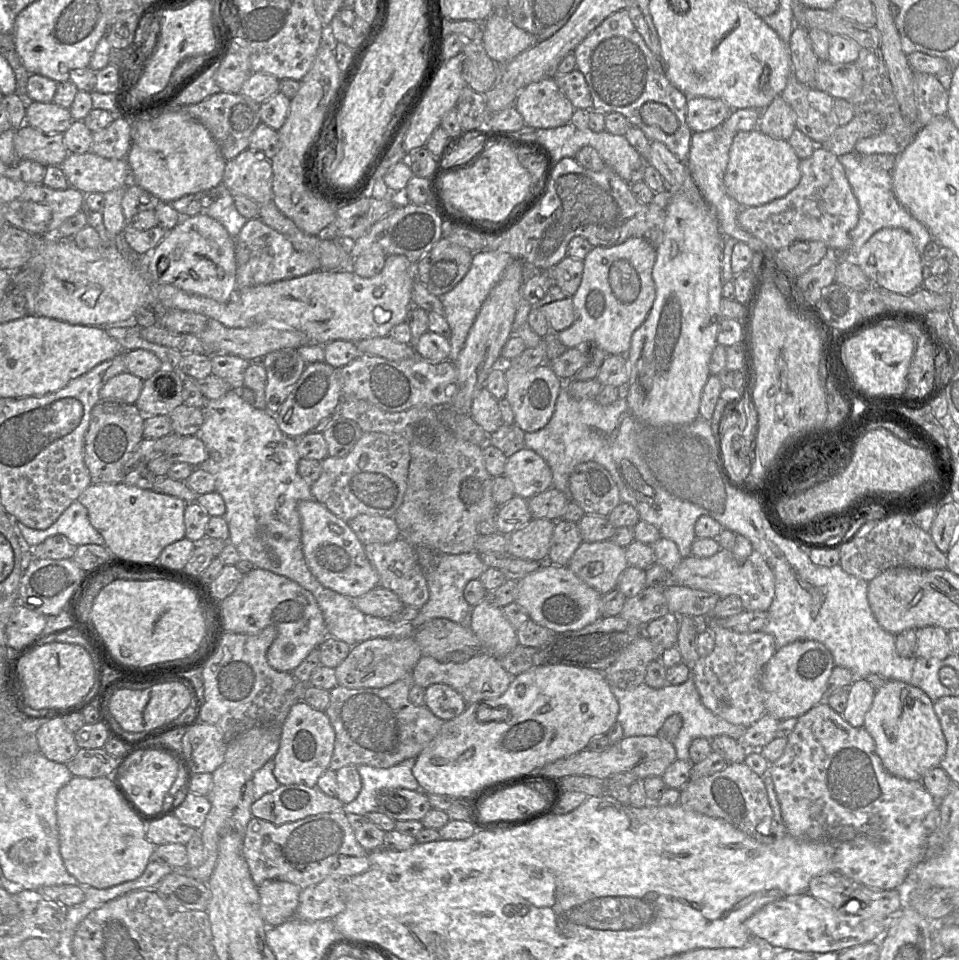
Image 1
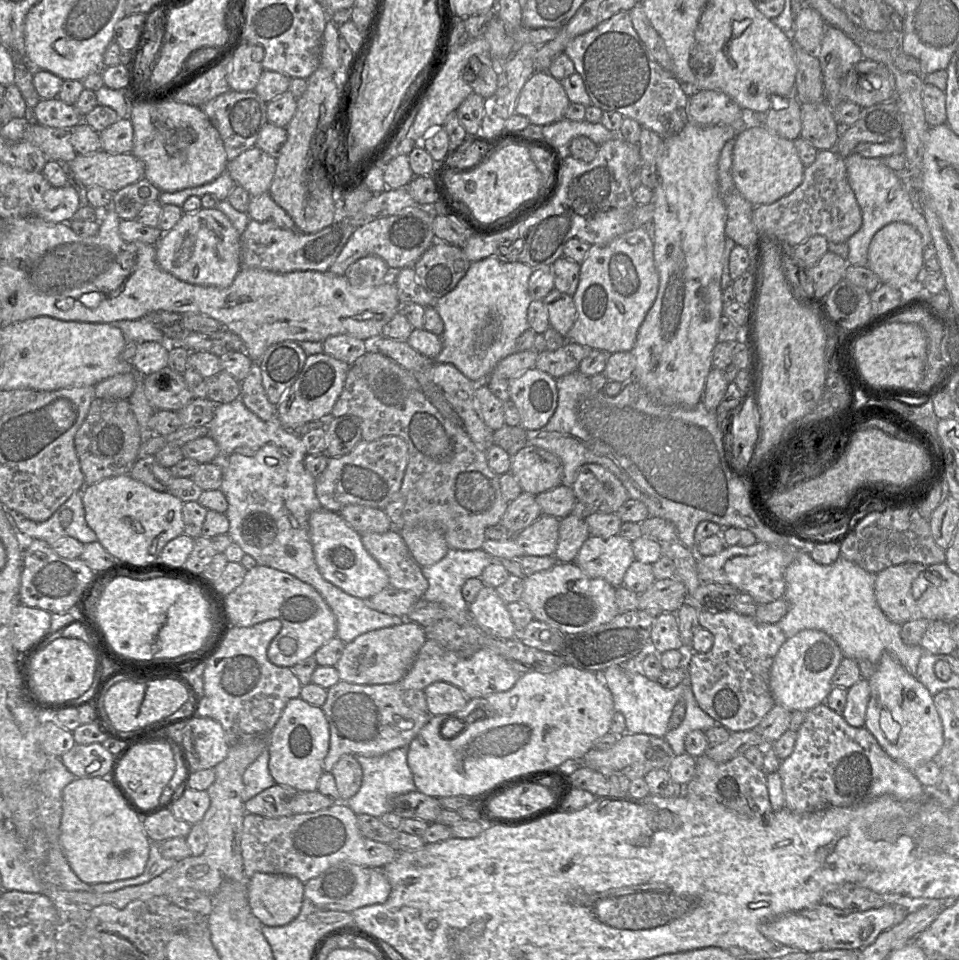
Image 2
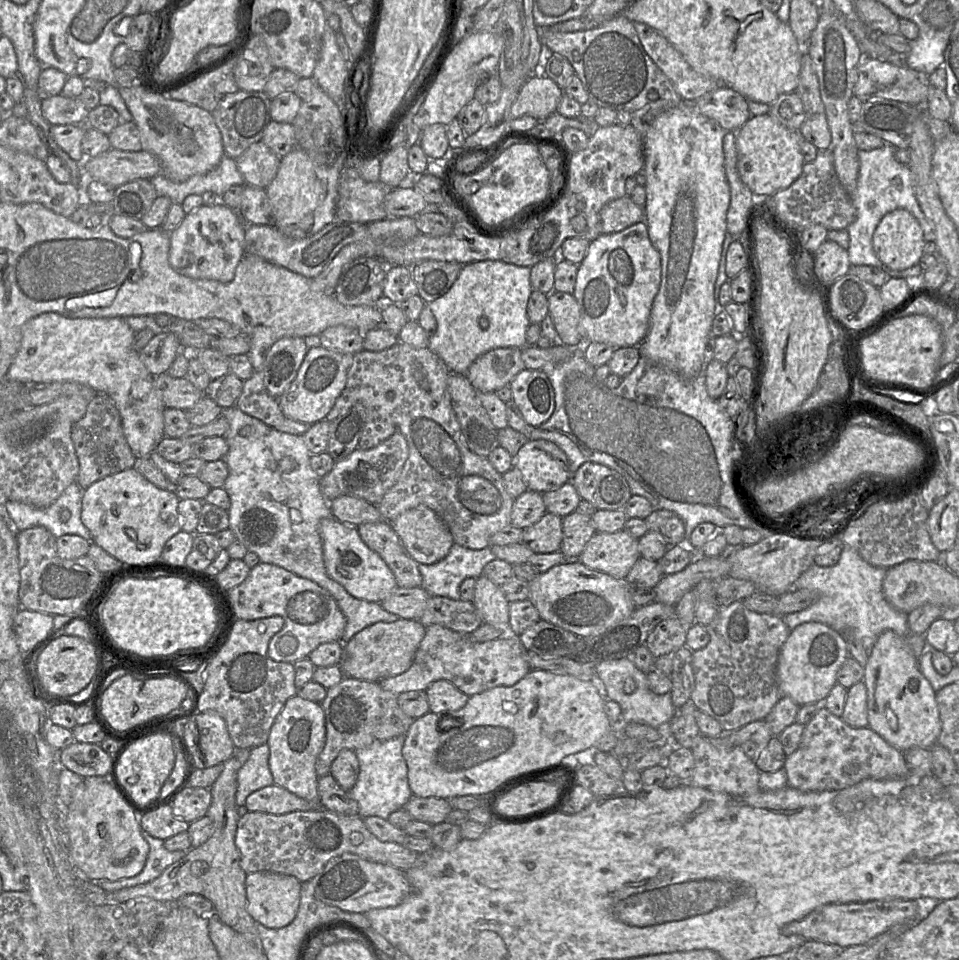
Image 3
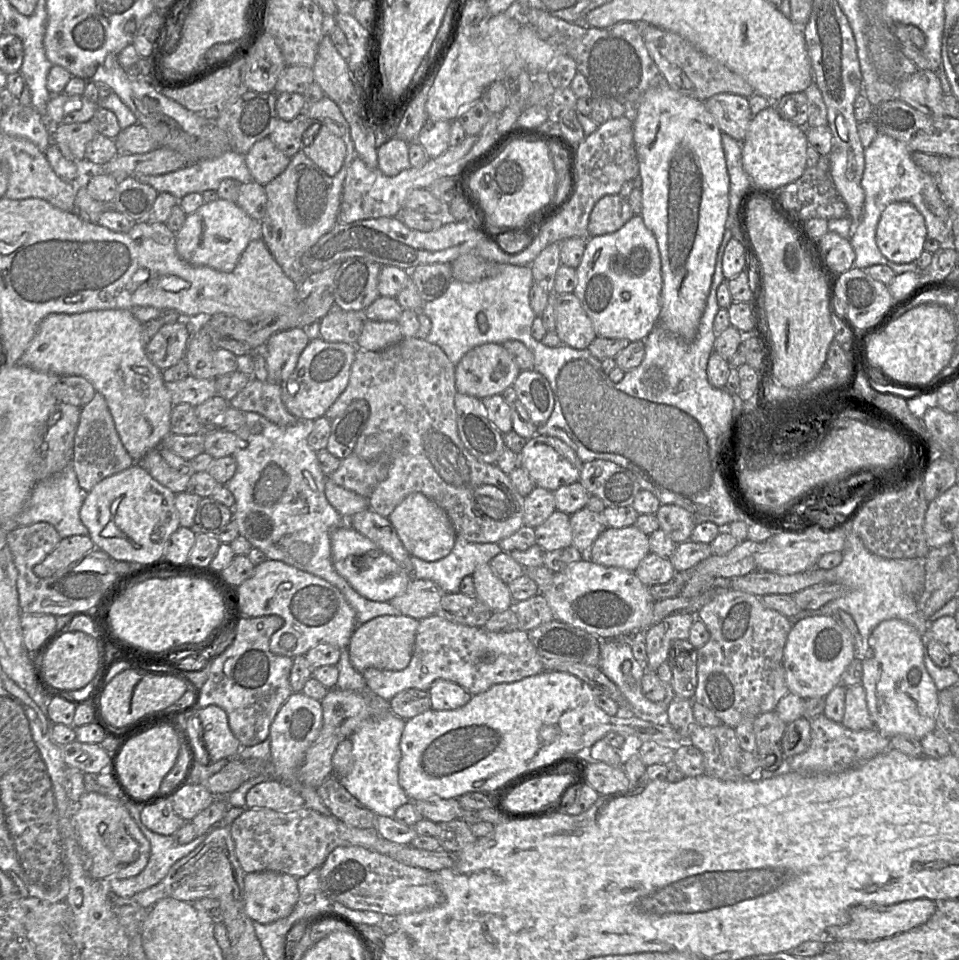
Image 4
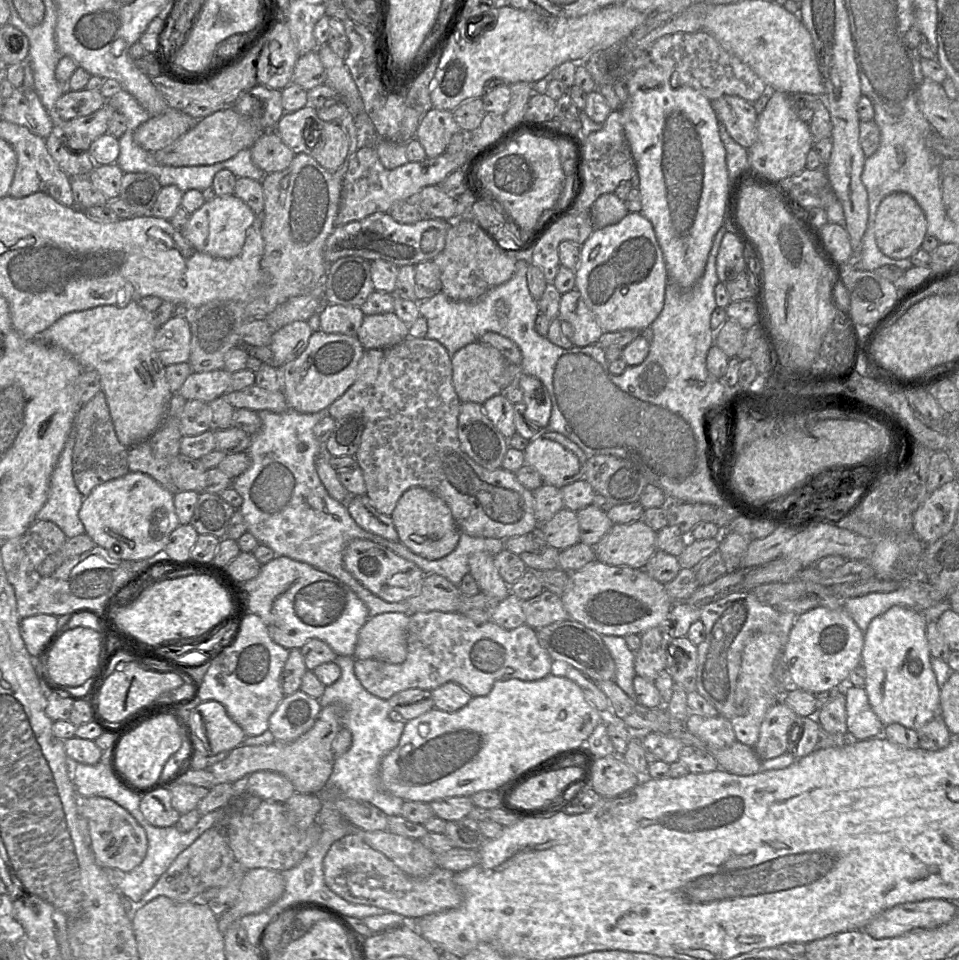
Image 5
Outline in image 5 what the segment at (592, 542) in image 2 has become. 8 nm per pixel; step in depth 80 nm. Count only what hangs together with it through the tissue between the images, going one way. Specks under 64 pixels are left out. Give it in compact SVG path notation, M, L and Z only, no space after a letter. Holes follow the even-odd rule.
M642 520L613 524L594 546L596 560L613 566L643 569L657 551L657 531Z

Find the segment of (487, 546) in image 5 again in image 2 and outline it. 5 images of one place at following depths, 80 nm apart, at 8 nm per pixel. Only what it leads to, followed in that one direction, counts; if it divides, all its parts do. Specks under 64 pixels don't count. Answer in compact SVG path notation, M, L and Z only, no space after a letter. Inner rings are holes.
M239 398L229 403L216 404L212 421L206 425L209 435L218 445L219 452L211 461L222 470L220 490L225 495L229 521L228 535L245 554L252 556L258 565L268 566L293 575L311 585L324 599L336 619L336 637L345 644L366 632L401 624L403 617L379 612L365 600L351 596L323 578L315 561L309 533L309 516L322 506L316 496L314 478L305 468L307 455L300 436L273 421L263 421L251 412ZM449 549L440 561L422 567L422 573L428 582L428 589L422 598L445 603L459 610L468 609L469 604L461 592L464 583L470 578L480 578L483 570L493 560L482 549Z

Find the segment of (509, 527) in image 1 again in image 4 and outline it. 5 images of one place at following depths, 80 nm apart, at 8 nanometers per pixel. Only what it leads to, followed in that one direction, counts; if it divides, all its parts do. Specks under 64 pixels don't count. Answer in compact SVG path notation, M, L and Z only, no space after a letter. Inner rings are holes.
M535 487L524 497L523 526L536 528L556 511L553 492Z

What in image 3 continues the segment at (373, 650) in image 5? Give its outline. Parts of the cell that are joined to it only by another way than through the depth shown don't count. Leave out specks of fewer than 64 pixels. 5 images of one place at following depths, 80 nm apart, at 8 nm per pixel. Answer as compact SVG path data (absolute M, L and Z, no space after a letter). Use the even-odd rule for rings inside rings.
M399 618L394 622L377 622L356 633L343 643L339 667L344 677L379 682L408 670L414 660L426 627L419 620Z

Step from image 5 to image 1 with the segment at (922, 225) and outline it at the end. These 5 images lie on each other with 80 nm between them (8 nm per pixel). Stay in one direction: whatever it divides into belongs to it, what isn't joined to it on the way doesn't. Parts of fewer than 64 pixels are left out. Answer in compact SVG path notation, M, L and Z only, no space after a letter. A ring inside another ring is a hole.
M883 228L875 232L851 259L858 264L871 282L899 294L911 294L923 285L922 260L912 235L902 228Z

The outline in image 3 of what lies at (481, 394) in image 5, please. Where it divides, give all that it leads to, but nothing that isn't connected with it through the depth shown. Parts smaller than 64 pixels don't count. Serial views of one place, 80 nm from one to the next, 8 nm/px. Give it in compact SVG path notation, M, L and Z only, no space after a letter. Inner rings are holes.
M496 348L479 356L465 376L477 392L495 392L525 369L522 348Z

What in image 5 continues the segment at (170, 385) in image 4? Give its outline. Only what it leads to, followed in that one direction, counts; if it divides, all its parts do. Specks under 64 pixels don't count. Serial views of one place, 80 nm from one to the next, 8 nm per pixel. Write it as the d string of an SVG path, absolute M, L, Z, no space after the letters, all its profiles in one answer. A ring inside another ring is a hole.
M225 369L211 372L192 372L177 391L184 399L209 403L223 396L231 384L231 375Z

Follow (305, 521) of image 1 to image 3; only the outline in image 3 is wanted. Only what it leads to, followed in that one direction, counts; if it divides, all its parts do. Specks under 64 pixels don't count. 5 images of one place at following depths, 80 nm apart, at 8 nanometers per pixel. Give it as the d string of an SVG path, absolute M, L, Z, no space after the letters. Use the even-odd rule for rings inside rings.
M329 516L320 521L319 531L323 541L326 571L349 594L358 599L380 603L398 587L388 565L363 542L356 527L341 523L333 516Z

